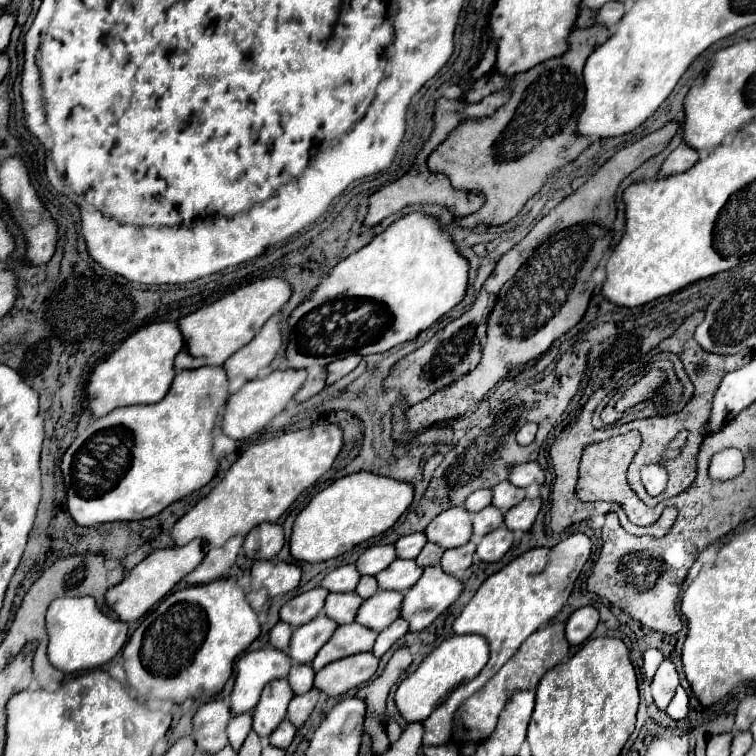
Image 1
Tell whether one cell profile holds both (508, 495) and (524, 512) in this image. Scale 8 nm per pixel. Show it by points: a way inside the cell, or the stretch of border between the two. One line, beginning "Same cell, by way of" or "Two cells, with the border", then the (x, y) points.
Two cells, with the border (504, 514), (507, 511), (509, 511), (509, 509), (515, 507), (515, 505), (521, 503), (523, 499), (526, 499)

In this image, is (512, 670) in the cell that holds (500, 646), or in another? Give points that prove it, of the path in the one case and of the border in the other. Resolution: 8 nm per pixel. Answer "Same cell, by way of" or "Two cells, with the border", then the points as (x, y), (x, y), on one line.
Two cells, with the border (467, 700), (505, 665), (529, 635), (537, 632), (544, 624), (550, 623)

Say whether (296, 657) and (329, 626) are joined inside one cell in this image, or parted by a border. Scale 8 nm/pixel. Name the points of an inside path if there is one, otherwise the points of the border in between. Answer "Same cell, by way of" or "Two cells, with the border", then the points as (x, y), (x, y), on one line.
Same cell, by way of (314, 646)

